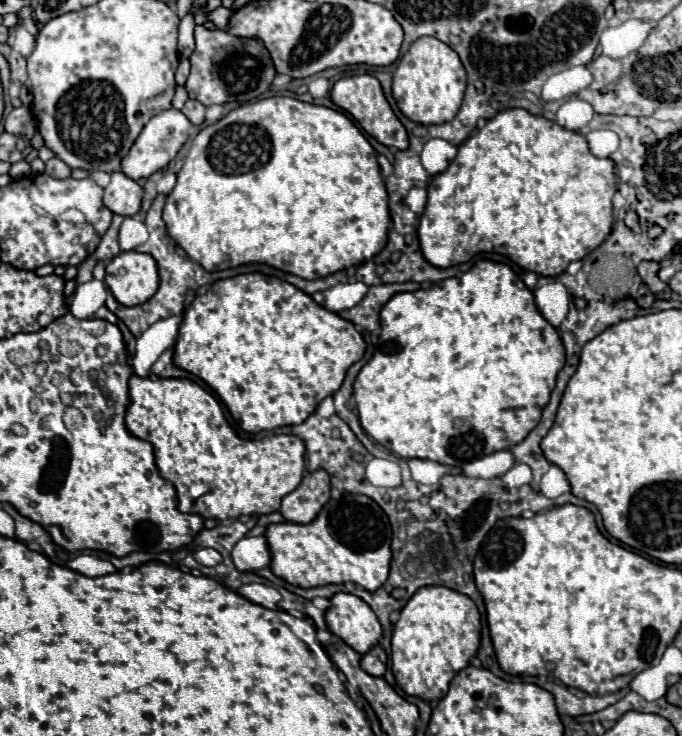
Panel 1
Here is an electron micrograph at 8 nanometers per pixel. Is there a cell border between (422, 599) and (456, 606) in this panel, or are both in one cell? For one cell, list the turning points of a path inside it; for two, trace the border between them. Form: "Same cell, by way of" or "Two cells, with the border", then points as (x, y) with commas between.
Same cell, by way of (439, 601)

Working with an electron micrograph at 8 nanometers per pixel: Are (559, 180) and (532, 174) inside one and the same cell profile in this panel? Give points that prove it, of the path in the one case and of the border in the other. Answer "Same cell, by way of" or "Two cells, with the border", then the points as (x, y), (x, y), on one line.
Same cell, by way of (546, 180)

